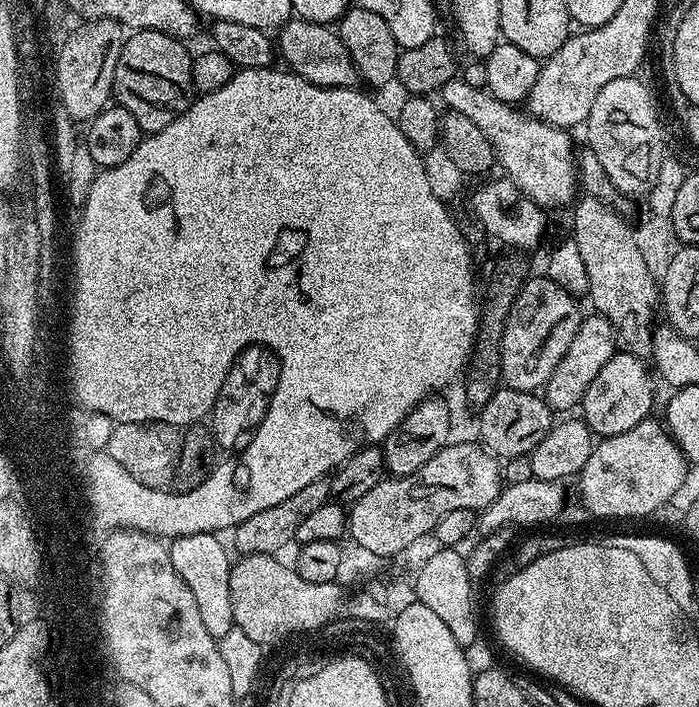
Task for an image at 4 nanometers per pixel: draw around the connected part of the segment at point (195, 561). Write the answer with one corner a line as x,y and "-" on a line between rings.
203,532
175,537
168,547
171,565
190,588
203,626
217,640
224,637
234,627
229,592
229,570
232,562
231,559
228,560
228,554
219,540
220,538
215,533

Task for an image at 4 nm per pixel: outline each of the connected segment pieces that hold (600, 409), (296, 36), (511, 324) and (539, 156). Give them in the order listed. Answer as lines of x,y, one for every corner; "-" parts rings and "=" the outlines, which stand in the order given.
617,351
616,355
610,358
610,362
606,362
606,366
602,366
602,370
598,370
598,378
594,378
594,382
590,382
582,401
582,409
584,408
582,419
597,437
626,434
626,430
634,430
634,426
638,426
638,422
649,419
651,412
648,411
652,408
653,377
650,372
650,377
648,377
647,370
640,364
643,363
637,357
631,356
628,352
=
293,18
281,24
278,29
278,56
281,61
285,60
287,67
304,80
317,84
323,88
355,88
361,83
358,70
350,58
350,50
342,42
339,31
327,24
315,24
309,20
=
533,275
525,280
500,339
500,378
507,387
515,391
533,392
543,389
554,374
562,354
574,342
582,311
577,297
572,296
562,286
558,286
547,275
=
453,78
447,80
440,87
439,95
448,99
448,108
453,112
466,114
486,138
490,138
490,146
496,155
496,164
501,168
503,175
518,186
518,190
524,196
529,196
534,203
539,204
545,210
551,208
560,208
563,204
571,205
578,196
578,165
576,163
576,152
572,148
572,140
567,131
562,128
556,128
554,125
529,115
527,111
519,107
503,104
500,100
495,100
492,93
483,89
475,88
466,83
462,78

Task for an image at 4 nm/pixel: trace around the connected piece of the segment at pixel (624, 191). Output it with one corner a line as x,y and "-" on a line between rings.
637,77
616,78
607,82
594,99
594,106
586,121
587,147
594,150
602,170
610,178
621,197
647,197
658,181
659,168
666,157
664,132
660,129
660,116
656,113
656,100
644,84
636,84

